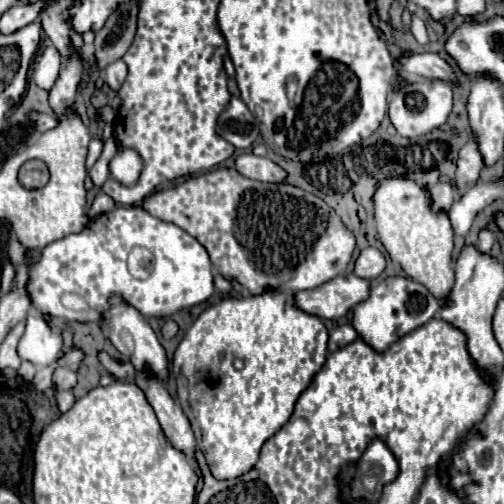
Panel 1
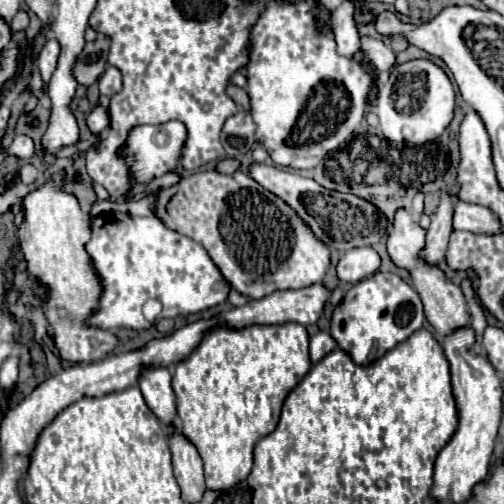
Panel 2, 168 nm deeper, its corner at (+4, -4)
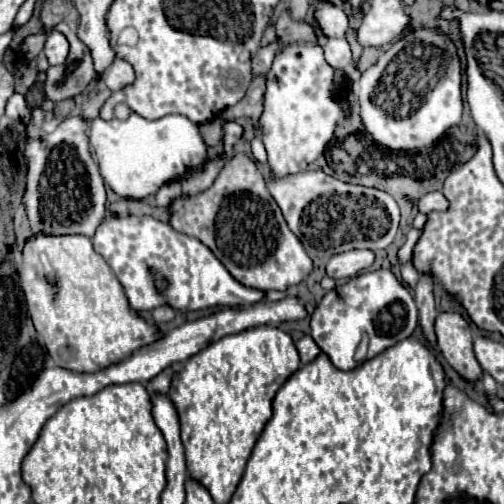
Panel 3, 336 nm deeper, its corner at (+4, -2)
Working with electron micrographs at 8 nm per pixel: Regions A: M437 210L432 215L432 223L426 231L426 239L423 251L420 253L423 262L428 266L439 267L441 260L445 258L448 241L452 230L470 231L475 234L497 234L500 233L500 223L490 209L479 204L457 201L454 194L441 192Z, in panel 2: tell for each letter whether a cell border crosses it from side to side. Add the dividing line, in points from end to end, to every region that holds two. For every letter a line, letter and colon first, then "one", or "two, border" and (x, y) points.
A: two, border (456, 200), (451, 212), (453, 229)

